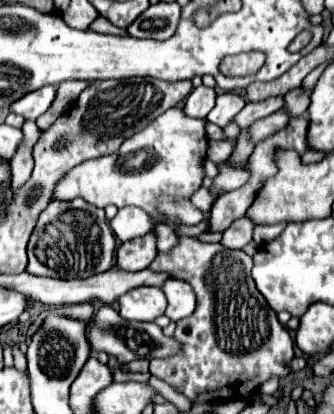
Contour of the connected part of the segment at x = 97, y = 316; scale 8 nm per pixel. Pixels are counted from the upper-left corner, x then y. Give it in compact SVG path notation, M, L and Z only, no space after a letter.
M101 305L99 309L95 309L93 317L89 321L85 321L85 325L87 325L87 341L91 345L91 355L105 351L111 357L115 357L121 365L135 361L135 359L169 357L171 353L179 351L179 343L173 337L165 337L161 327L157 327L155 323L127 321L111 305Z

